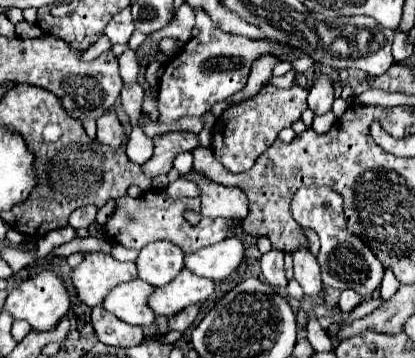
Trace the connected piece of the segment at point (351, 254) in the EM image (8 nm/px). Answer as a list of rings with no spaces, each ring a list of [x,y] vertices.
[[[326,186],[298,188],[298,192],[292,198],[292,216],[300,226],[316,230],[316,234],[320,238],[320,252],[316,258],[318,258],[318,264],[322,268],[324,300],[330,308],[338,302],[340,292],[346,288],[358,290],[362,296],[370,296],[380,286],[382,276],[384,276],[384,268],[376,260],[372,250],[358,236],[352,236],[344,228],[342,198],[338,192],[334,192]]]

